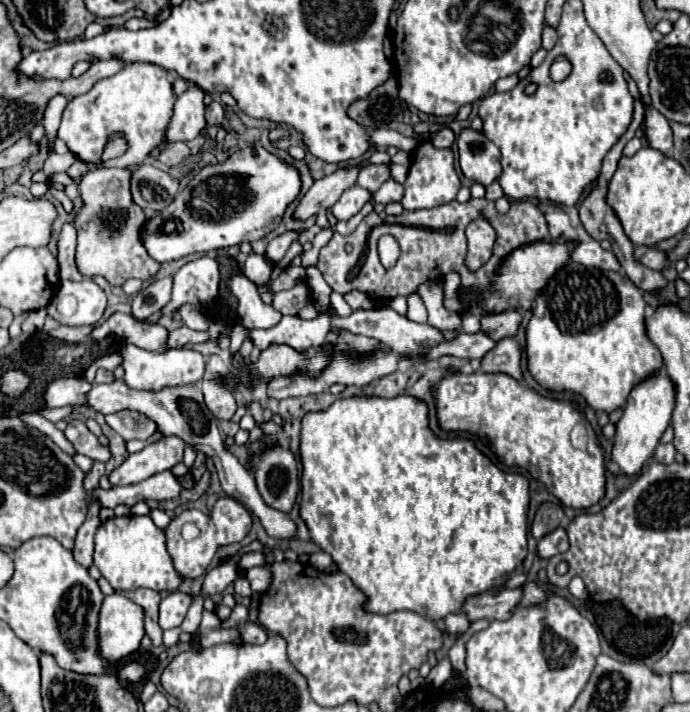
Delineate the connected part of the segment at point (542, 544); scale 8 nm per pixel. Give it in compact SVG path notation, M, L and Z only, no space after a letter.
M557 528L553 532L549 532L545 538L539 540L537 544L537 554L539 558L553 558L557 554L563 554L569 548L569 540L567 540L567 532L565 528Z

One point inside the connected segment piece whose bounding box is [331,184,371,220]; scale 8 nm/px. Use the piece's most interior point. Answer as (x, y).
(352, 200)

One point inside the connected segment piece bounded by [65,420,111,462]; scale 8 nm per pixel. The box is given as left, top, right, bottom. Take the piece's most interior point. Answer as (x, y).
(77, 433)

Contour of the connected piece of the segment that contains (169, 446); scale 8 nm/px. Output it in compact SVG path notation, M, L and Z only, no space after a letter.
M161 436L157 442L147 444L143 450L131 454L119 468L109 474L109 482L113 486L127 486L141 482L157 472L169 470L179 464L183 458L185 442L181 438L165 438Z

